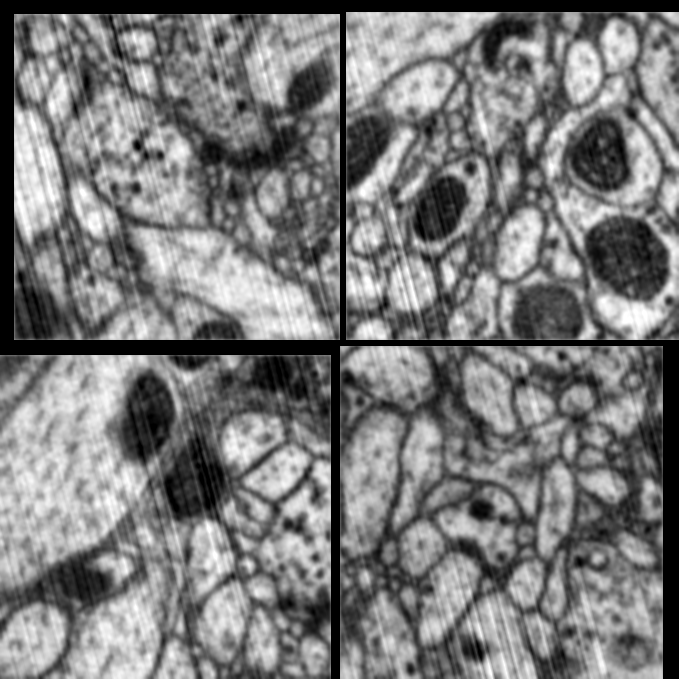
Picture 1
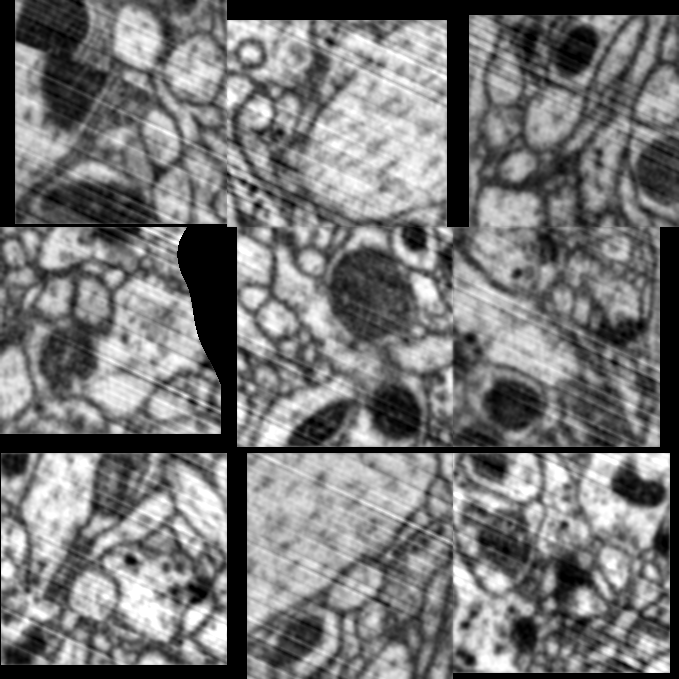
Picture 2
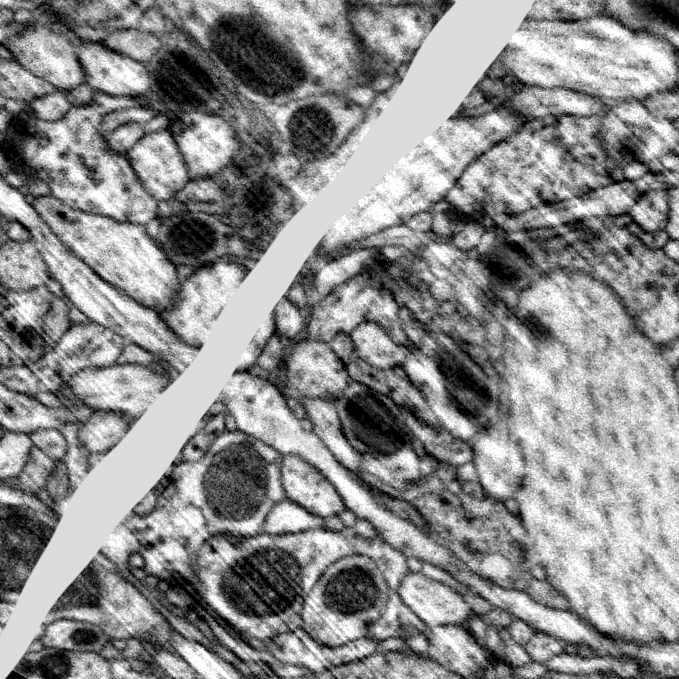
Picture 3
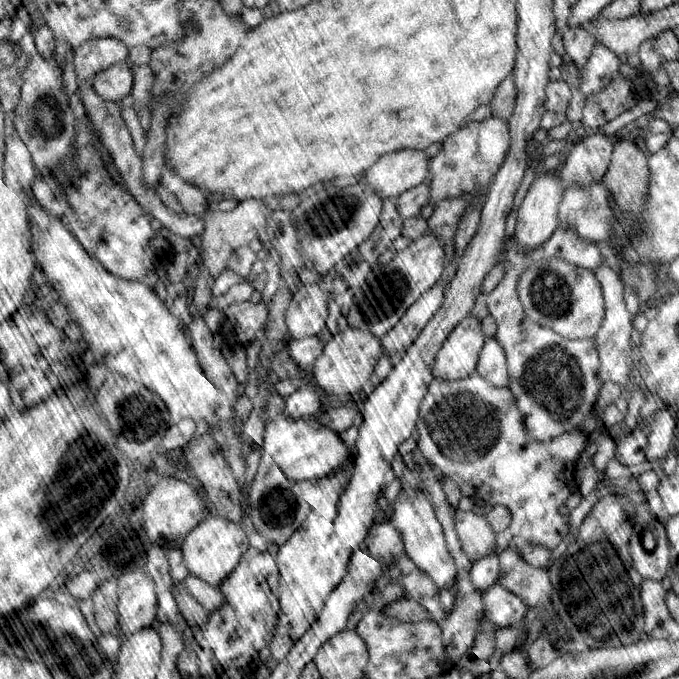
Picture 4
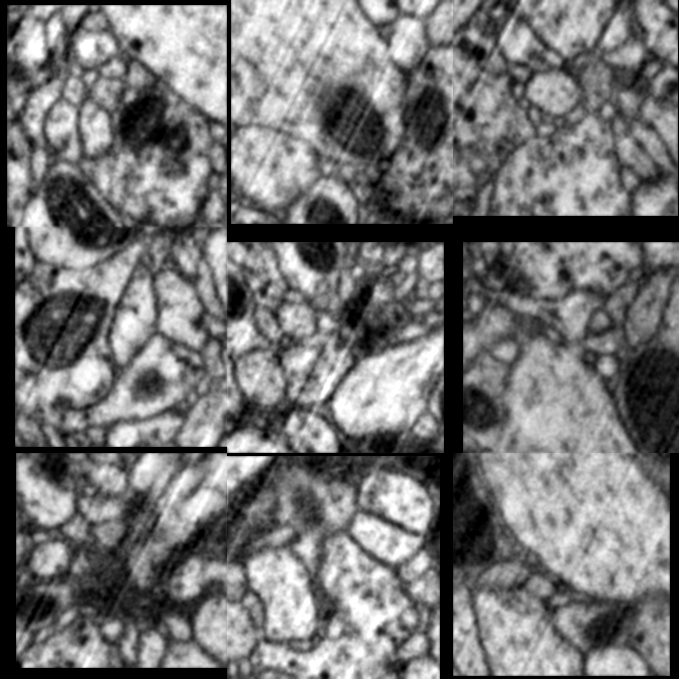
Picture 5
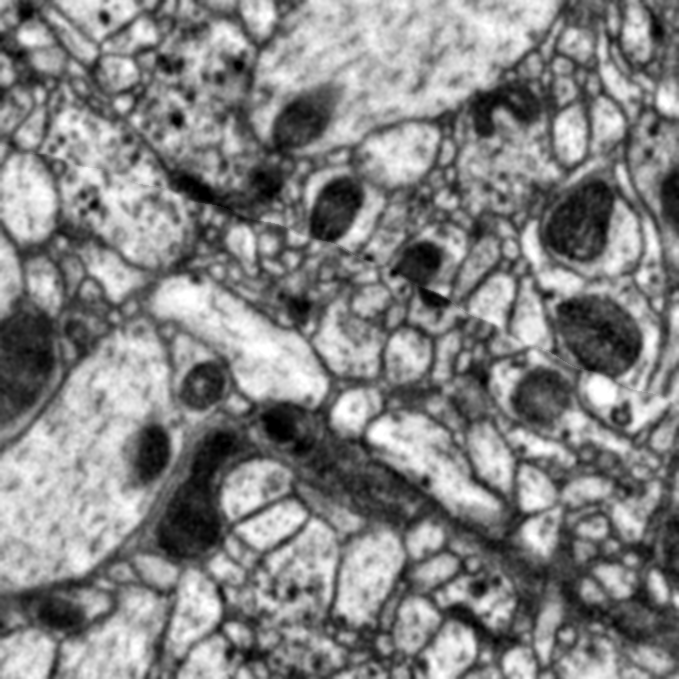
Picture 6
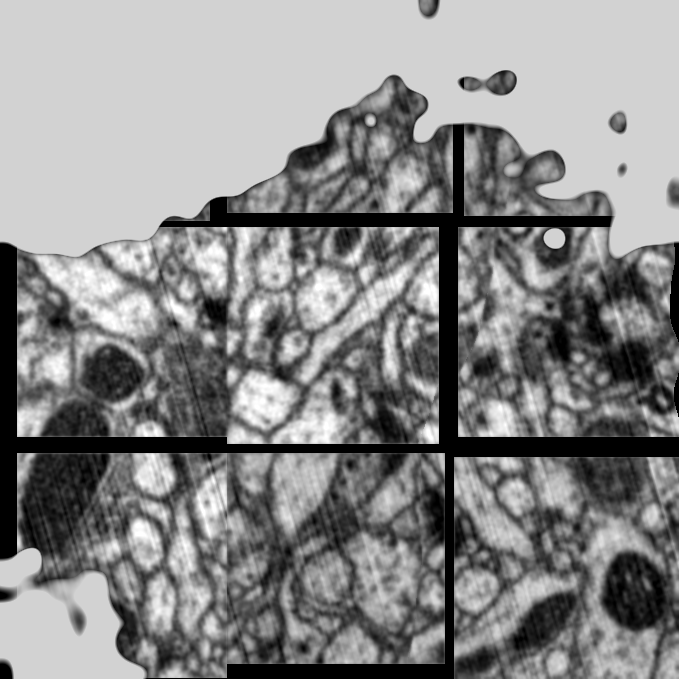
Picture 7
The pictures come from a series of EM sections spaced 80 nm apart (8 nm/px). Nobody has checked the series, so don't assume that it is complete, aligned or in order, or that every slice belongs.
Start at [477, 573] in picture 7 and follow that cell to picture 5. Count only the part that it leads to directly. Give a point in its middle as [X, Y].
[151, 645]

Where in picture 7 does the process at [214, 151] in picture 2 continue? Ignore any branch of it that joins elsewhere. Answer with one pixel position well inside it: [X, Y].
[224, 579]

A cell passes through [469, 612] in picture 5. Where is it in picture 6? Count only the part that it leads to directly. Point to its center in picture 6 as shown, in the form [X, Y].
[200, 611]

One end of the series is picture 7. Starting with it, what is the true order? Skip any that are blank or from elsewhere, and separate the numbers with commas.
7, 2, 4, 3, 1, 6, 5

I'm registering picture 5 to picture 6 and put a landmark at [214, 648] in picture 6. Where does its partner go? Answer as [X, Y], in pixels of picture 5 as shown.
[430, 661]

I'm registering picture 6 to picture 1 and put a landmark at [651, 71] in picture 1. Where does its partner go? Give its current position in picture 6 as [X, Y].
[640, 149]

